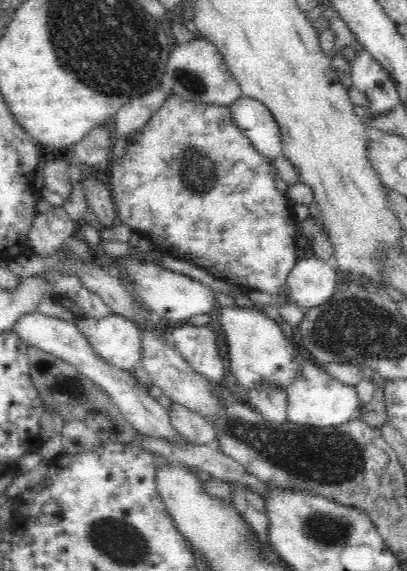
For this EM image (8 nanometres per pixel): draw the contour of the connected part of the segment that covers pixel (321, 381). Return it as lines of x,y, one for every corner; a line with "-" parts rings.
304,359
301,371
286,389
288,395
287,422
311,427
337,427
360,414
361,406
355,386
343,385
325,372
323,366

